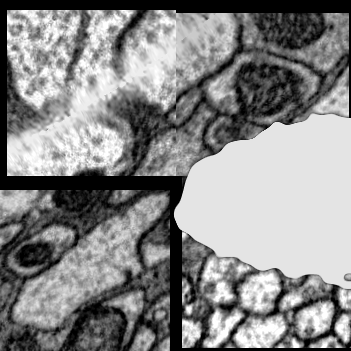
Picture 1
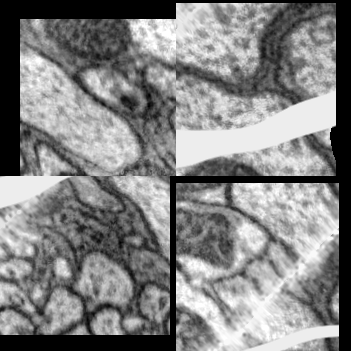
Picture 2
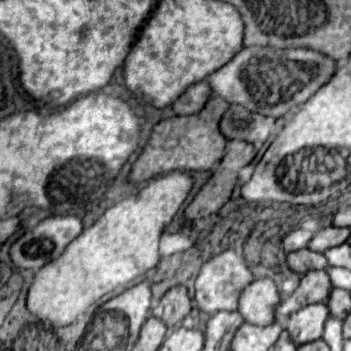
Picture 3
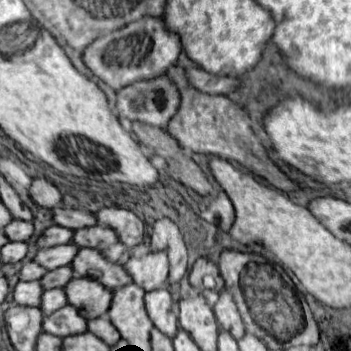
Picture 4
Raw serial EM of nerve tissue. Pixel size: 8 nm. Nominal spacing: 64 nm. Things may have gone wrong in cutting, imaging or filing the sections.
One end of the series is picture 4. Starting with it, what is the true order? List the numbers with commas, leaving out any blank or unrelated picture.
4, 1, 3, 2

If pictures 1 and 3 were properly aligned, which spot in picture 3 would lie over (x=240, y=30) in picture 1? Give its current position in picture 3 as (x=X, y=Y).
(x=229, y=26)

